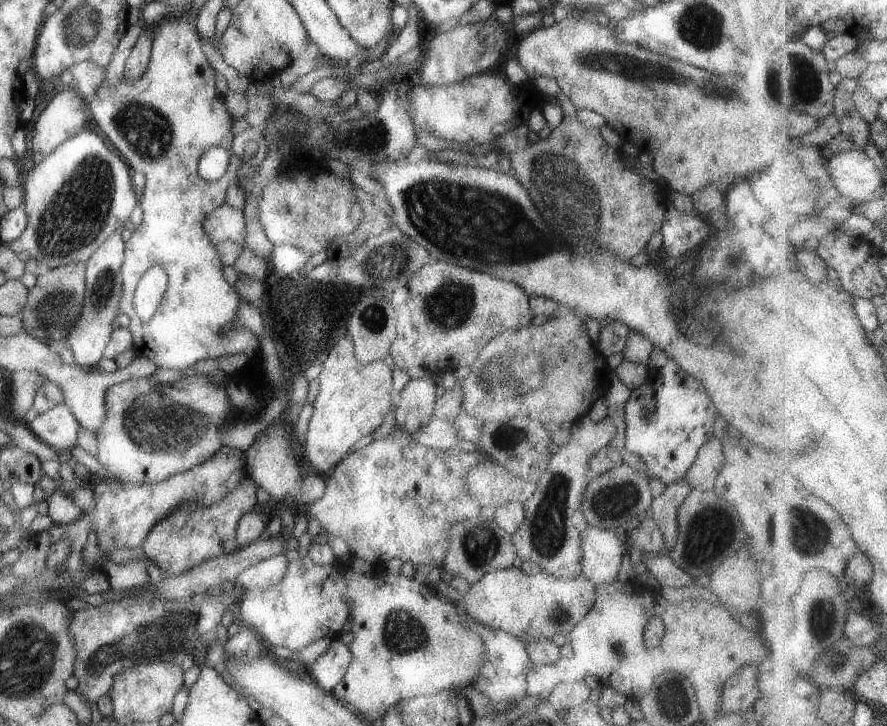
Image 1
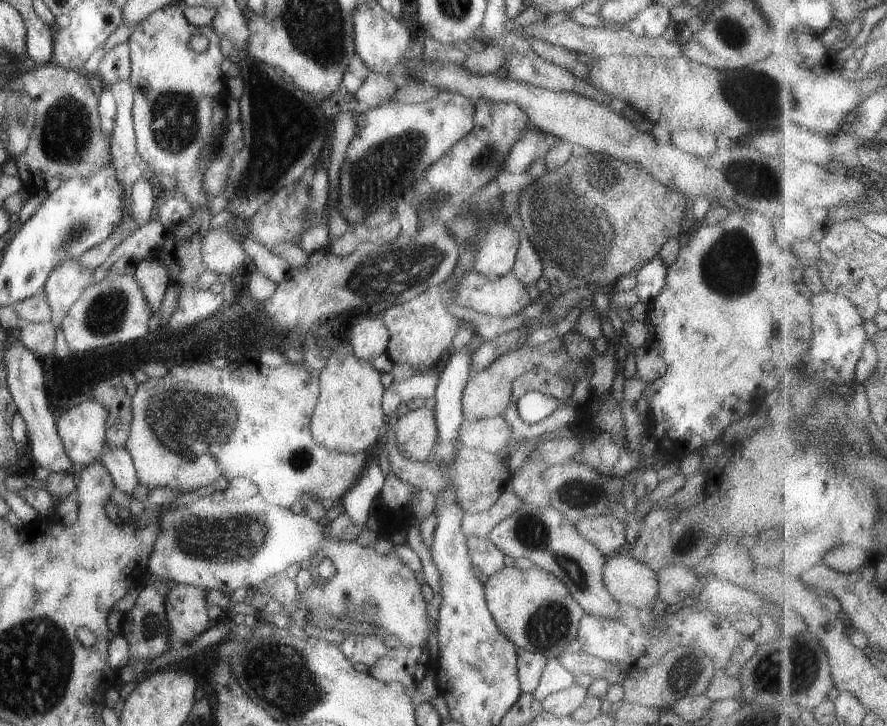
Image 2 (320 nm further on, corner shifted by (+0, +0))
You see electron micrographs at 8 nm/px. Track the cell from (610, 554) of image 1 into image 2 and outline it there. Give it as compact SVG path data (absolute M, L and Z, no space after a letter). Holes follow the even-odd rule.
M618 552L605 559L602 583L617 604L638 609L653 604L658 598L656 574L645 564Z

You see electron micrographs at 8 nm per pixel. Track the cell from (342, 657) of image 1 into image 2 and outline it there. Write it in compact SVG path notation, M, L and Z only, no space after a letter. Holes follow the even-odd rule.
M361 634L346 635L342 642L337 644L337 648L349 662L361 662L363 668L369 667L390 649L385 646L382 638Z

